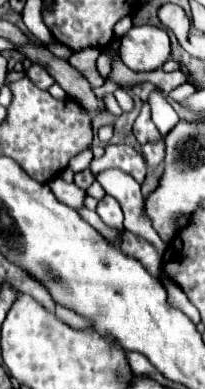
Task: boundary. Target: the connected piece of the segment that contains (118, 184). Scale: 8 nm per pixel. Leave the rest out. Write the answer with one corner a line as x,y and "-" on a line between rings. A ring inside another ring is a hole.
117,168
99,172
95,180
105,188
109,196
113,196
121,204
121,210
125,214
123,226
129,232
149,240
157,248
159,256
163,256
167,250
167,244
155,234
155,228
151,228
151,220
143,216
143,194
141,194
139,182
133,176

